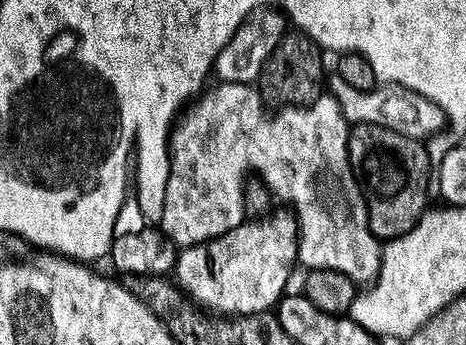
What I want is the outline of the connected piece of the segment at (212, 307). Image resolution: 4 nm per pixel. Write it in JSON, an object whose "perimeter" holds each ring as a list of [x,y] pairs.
{"perimeter":[[[280,210],[269,218],[260,218],[257,222],[245,220],[230,232],[197,246],[183,247],[177,253],[174,267],[174,281],[185,295],[199,309],[212,316],[235,316],[237,314],[262,314],[271,311],[285,297],[289,289],[288,277],[292,274],[292,265],[297,265],[296,244],[298,227],[293,213]]]}

